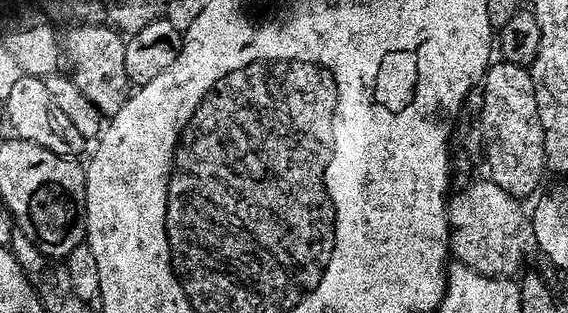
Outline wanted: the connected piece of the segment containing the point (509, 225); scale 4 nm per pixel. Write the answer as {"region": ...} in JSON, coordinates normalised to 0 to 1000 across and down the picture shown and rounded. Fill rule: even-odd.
{"region":[[[863,569],[838,575],[812,613],[798,610],[789,645],[792,805],[812,847],[850,882],[901,888],[924,853],[923,815],[938,802],[937,722],[914,636],[884,607]]]}

